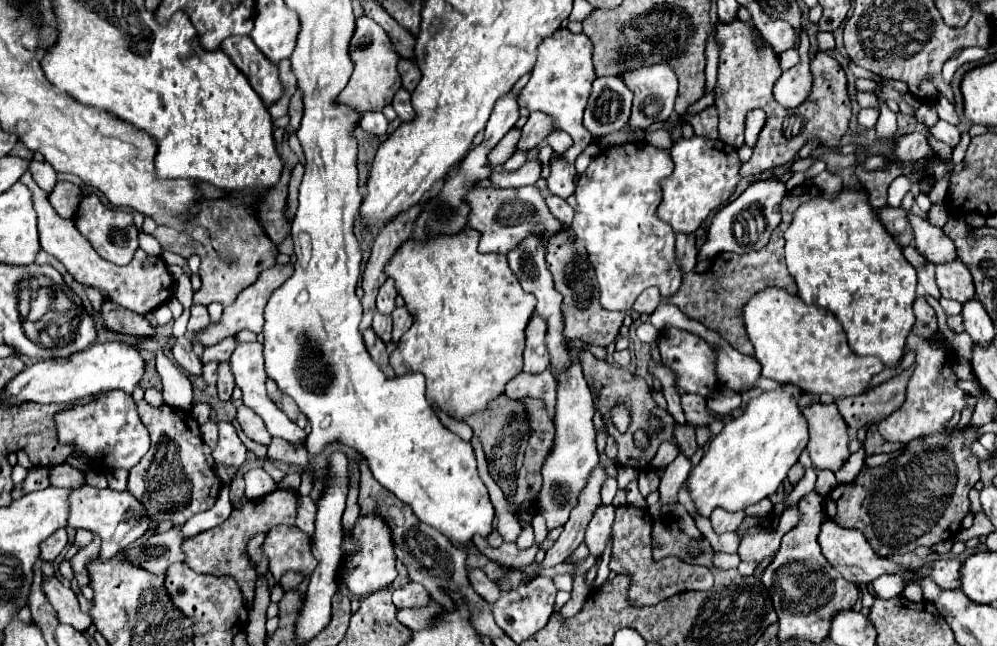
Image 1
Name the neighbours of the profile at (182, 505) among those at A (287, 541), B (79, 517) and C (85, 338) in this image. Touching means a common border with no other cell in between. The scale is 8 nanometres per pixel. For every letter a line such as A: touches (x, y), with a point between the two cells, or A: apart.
A: apart
B: touches (141, 503)
C: apart

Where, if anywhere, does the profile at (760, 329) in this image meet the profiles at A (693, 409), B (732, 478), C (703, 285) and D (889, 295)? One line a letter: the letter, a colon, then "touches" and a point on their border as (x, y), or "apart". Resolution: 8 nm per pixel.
A: apart
B: touches (794, 384)
C: touches (748, 301)
D: touches (843, 329)

